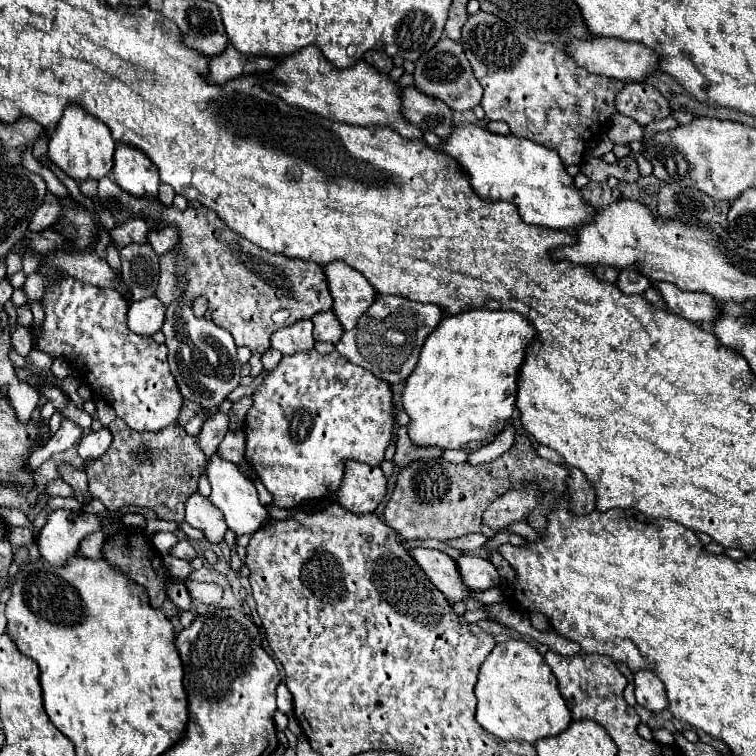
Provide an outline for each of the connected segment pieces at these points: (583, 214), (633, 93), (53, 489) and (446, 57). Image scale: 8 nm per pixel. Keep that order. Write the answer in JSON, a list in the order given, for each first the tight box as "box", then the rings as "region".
[{"box":[439,124,597,230],"region":[[[477,124],[457,126],[439,150],[453,156],[459,166],[471,176],[473,190],[487,200],[507,200],[517,204],[519,216],[533,226],[551,230],[573,230],[593,220],[597,208],[589,204],[581,190],[575,188],[573,176],[567,174],[559,154],[539,142],[517,138],[513,134],[501,136]]]},{"box":[615,82,669,126],"region":[[[627,82],[615,96],[615,106],[619,114],[625,114],[637,120],[641,126],[647,126],[655,120],[669,116],[669,102],[665,96],[649,84]]]},{"box":[47,478,73,496],"region":[[[57,478],[47,486],[47,494],[51,494],[51,496],[73,496],[73,490],[69,488],[69,484],[65,480]]]},{"box":[413,36,483,110],"region":[[[441,36],[441,40],[415,62],[413,76],[415,76],[415,86],[421,92],[443,100],[451,110],[471,110],[479,104],[483,94],[483,88],[477,82],[469,60],[465,58],[463,46],[447,36]]]}]

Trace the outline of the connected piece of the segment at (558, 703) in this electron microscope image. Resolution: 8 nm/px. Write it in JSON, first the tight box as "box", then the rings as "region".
{"box":[477,640,571,744],"region":[[[523,640],[497,644],[479,668],[477,722],[501,740],[525,740],[535,744],[541,738],[561,734],[571,724],[571,712],[557,688],[557,680],[543,656]]]}

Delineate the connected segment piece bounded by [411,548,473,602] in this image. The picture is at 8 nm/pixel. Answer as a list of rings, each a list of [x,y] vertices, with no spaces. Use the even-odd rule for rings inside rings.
[[[415,548],[411,556],[417,560],[417,564],[427,572],[429,580],[447,596],[449,602],[465,600],[473,590],[467,588],[467,584],[461,580],[457,562],[439,550],[429,548]]]

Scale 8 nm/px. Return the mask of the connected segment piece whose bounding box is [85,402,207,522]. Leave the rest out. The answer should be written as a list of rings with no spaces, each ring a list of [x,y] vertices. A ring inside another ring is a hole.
[[[185,402],[179,418],[161,432],[133,432],[121,418],[113,420],[109,424],[113,434],[109,450],[85,470],[91,496],[101,500],[111,512],[127,504],[137,504],[155,510],[163,520],[183,522],[185,500],[197,490],[201,470],[207,464],[205,454],[197,448],[195,436],[185,432],[185,424],[199,412],[201,406]]]

